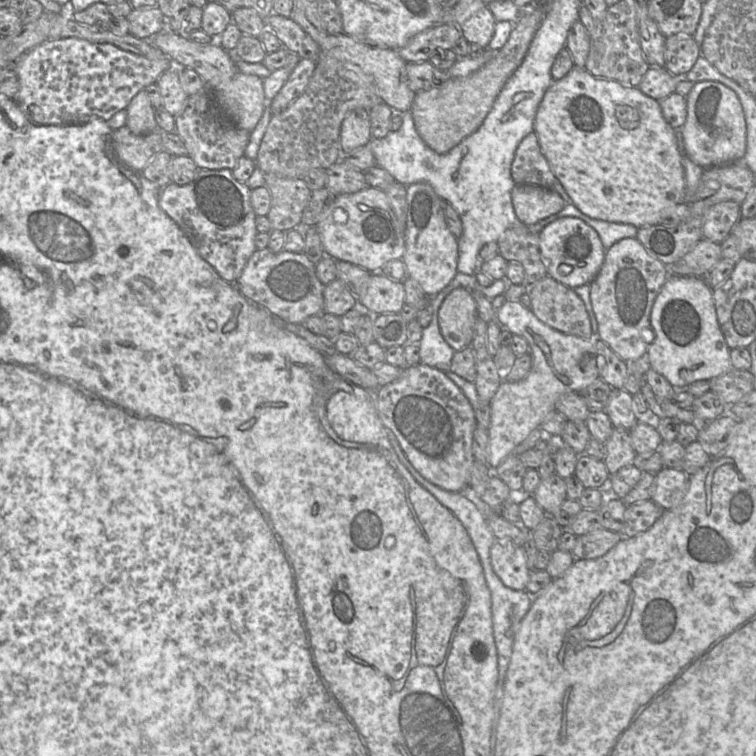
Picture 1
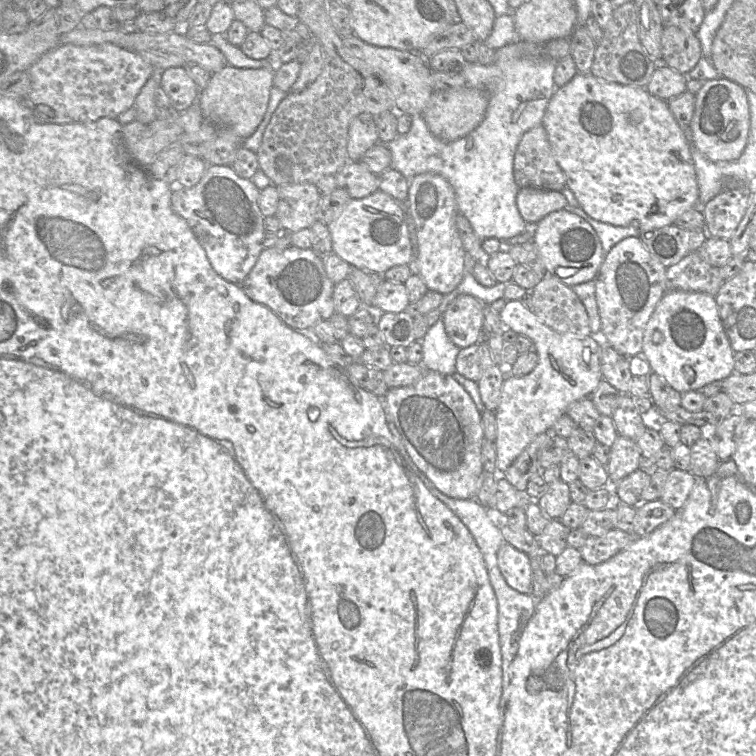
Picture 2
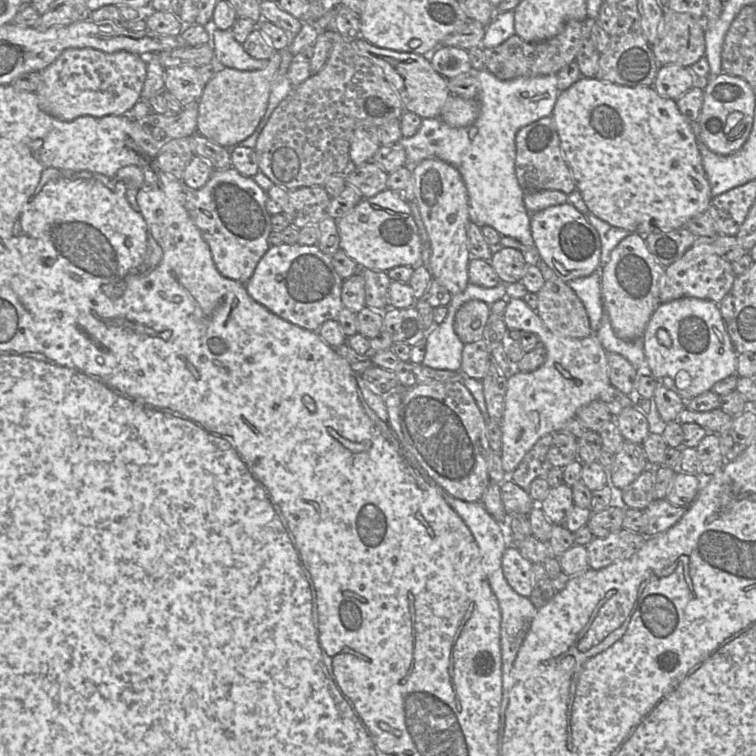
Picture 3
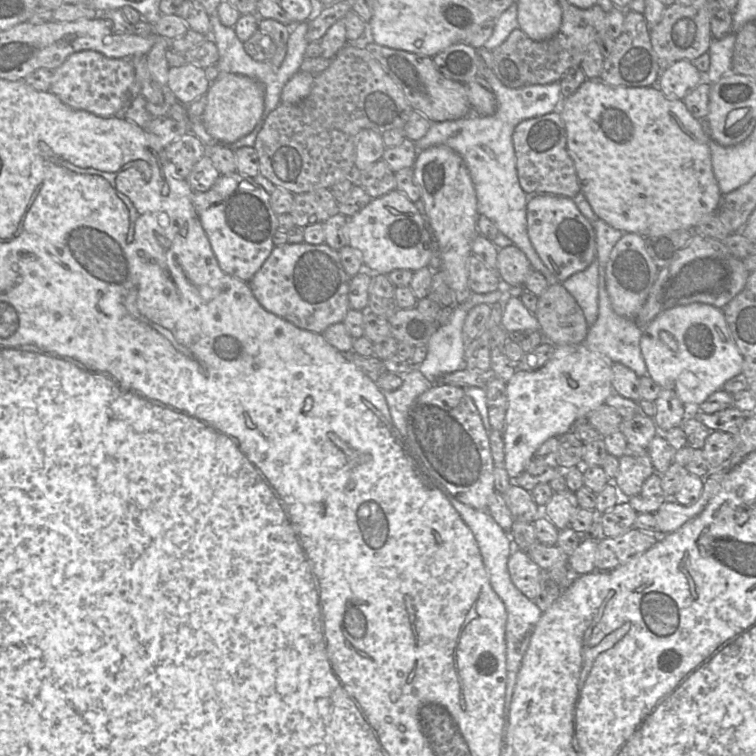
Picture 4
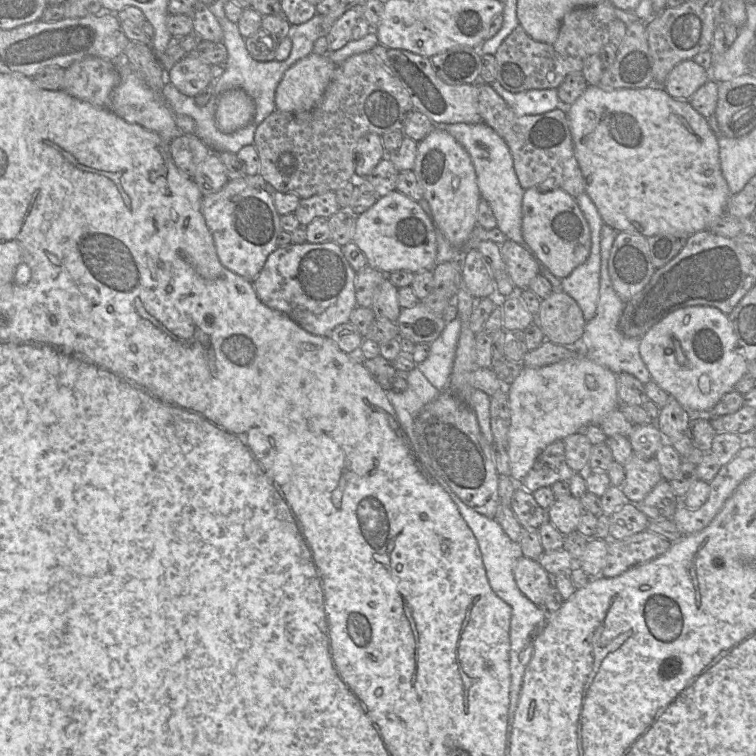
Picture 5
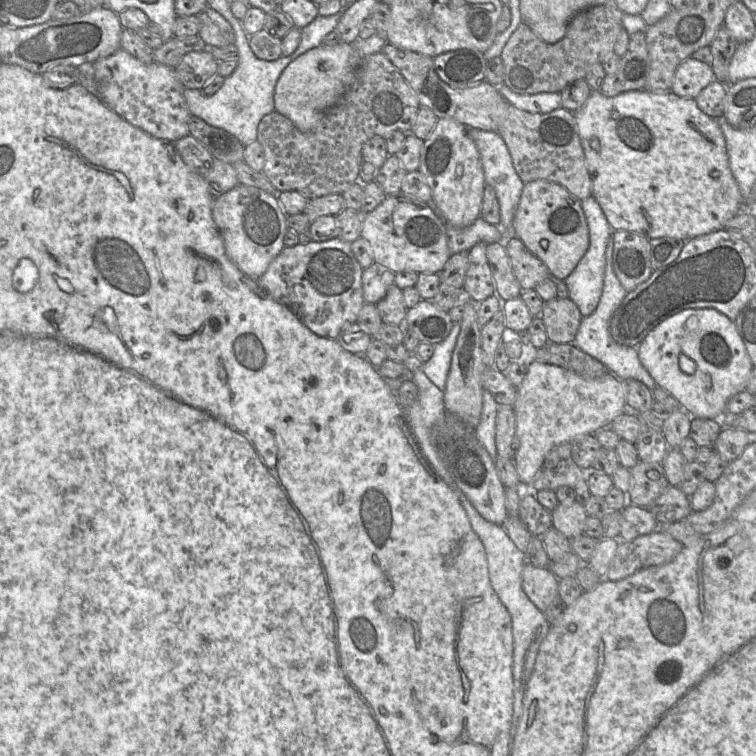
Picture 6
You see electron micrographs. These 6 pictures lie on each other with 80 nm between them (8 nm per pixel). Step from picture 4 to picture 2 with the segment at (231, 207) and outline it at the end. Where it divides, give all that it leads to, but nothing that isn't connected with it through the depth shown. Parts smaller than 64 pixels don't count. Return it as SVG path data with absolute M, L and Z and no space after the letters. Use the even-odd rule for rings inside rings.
M208 165L195 186L174 187L172 191L173 211L187 222L216 273L234 284L244 282L264 249L265 217L259 207L259 195L252 180L241 178L227 165Z

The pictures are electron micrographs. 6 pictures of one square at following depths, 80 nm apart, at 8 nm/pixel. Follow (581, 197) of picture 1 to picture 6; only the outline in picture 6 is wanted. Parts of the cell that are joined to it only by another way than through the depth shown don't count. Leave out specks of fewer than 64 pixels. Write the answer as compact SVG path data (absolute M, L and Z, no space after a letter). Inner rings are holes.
M635 90L606 97L600 91L592 91L583 106L574 112L586 165L592 180L592 196L601 206L613 231L626 230L654 239L661 237L689 240L694 237L723 229L724 224L744 209L744 199L732 175L723 131L716 120L704 113L693 98L683 98L671 90Z

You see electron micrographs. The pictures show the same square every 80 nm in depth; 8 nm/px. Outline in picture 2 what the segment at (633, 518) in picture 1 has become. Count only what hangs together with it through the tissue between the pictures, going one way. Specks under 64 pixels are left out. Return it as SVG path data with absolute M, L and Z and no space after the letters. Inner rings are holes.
M662 500L642 502L636 507L634 534L636 537L646 537L668 522L676 513Z

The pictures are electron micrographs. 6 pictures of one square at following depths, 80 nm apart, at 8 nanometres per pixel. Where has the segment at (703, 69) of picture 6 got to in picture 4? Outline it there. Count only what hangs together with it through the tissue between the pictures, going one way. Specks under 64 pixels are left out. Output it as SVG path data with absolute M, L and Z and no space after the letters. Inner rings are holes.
M681 60L660 73L658 89L669 99L682 100L702 79L703 74L692 61Z

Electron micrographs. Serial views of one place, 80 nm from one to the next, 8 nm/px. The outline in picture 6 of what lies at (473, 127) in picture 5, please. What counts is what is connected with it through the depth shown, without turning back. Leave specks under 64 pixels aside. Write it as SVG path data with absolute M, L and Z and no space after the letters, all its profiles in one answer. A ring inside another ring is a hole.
M467 128L468 136L476 144L480 153L484 171L485 186L489 185L495 190L500 205L500 224L505 236L513 235L513 219L516 213L521 193L525 183L517 174L508 147L503 138L494 131L484 131L476 128Z

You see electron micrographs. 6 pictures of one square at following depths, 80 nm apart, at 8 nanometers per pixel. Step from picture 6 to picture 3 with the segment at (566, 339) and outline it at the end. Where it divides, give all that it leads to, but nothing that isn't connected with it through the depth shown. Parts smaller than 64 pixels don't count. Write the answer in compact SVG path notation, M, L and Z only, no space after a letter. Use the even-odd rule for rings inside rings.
M553 277L536 294L536 313L552 333L575 339L593 334L582 301L566 282Z

